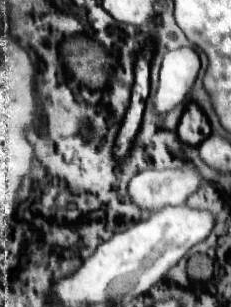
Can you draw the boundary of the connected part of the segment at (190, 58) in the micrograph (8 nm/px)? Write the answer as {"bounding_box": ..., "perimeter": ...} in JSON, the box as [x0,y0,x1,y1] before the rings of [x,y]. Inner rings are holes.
{"bounding_box":[155,47,199,117],"perimeter":[[[179,47],[165,53],[161,61],[161,75],[159,75],[159,89],[155,93],[155,113],[165,117],[175,105],[187,99],[191,85],[199,73],[199,55],[191,47]]]}

